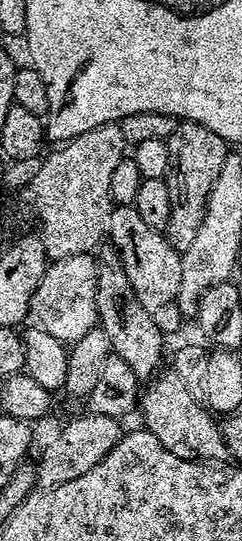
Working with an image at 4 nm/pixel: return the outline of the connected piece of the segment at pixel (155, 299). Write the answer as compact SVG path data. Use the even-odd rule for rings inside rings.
M115 206L111 212L111 219L107 225L107 232L109 235L110 245L115 247L115 251L119 254L121 264L125 268L125 276L129 276L129 284L133 284L133 292L137 295L137 300L141 300L141 308L145 308L145 312L149 312L149 316L153 316L153 324L157 324L157 328L161 328L164 335L171 336L171 333L178 328L179 322L184 321L184 316L179 311L179 306L175 301L177 300L177 292L181 292L181 254L180 251L174 250L169 244L166 233L162 230L154 230L149 228L149 224L145 224L145 220L141 220L141 215L137 213L137 208L133 206Z

